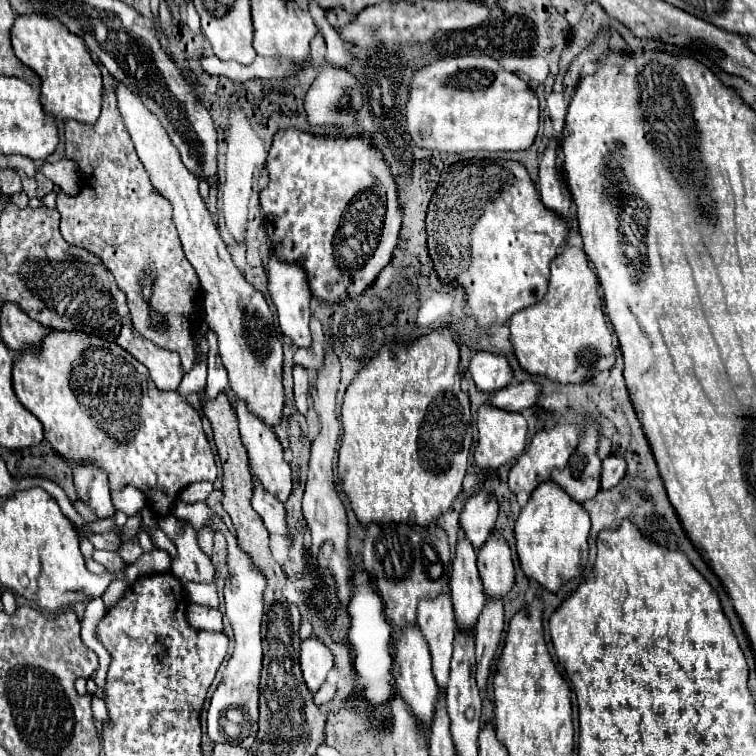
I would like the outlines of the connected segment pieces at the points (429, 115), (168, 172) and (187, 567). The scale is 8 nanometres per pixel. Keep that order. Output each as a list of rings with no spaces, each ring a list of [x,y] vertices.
[[[445,57],[413,73],[405,127],[423,149],[443,153],[521,151],[535,141],[539,101],[521,77],[503,69],[493,57]]]
[[[123,83],[115,85],[119,111],[123,115],[125,127],[133,139],[137,155],[145,165],[153,187],[173,203],[173,219],[179,231],[179,239],[185,251],[185,257],[197,271],[201,289],[203,289],[203,307],[209,327],[219,337],[219,355],[229,373],[229,387],[233,393],[247,403],[249,411],[259,417],[269,429],[277,427],[283,417],[283,383],[281,383],[281,365],[283,349],[279,335],[275,331],[273,313],[263,297],[251,283],[245,281],[243,273],[233,265],[231,255],[207,211],[199,189],[197,177],[183,167],[177,149],[171,139],[165,135],[157,117],[147,111],[143,101],[133,95]]]
[[[173,514],[161,517],[158,522],[167,537],[177,545],[177,557],[171,561],[171,573],[177,575],[183,583],[199,581],[213,583],[215,569],[211,559],[199,549],[197,533],[191,523],[183,523]]]

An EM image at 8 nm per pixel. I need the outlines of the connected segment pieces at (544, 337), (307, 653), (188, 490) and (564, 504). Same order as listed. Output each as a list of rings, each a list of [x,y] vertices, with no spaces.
[[[565,247],[563,253],[557,255],[551,263],[551,277],[547,295],[513,315],[511,323],[511,343],[515,347],[515,355],[521,367],[531,375],[543,375],[559,383],[585,383],[591,381],[599,371],[611,369],[615,363],[615,351],[611,345],[611,331],[605,321],[601,297],[599,297],[599,281],[593,269],[589,267],[589,259],[579,247]]]
[[[309,637],[301,643],[299,663],[301,663],[301,671],[307,687],[315,693],[317,685],[325,681],[329,669],[333,667],[333,655],[325,647],[325,643],[321,643],[317,637]]]
[[[197,481],[197,483],[191,483],[189,487],[185,487],[181,491],[179,499],[185,501],[185,503],[197,503],[197,501],[205,501],[211,491],[213,491],[213,483],[209,483],[209,481]]]
[[[543,481],[521,509],[515,523],[517,555],[527,577],[537,579],[549,591],[557,591],[565,581],[577,577],[587,563],[587,537],[591,529],[589,513],[569,493],[553,483]]]

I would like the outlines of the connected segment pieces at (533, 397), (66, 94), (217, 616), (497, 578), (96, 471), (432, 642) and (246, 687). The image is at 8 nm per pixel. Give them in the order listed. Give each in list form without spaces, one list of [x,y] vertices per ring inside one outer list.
[[[523,381],[523,383],[511,383],[507,387],[503,387],[501,391],[497,391],[489,403],[493,403],[495,407],[501,409],[509,409],[509,411],[523,411],[529,409],[537,403],[541,395],[541,385],[535,381]]]
[[[17,15],[11,27],[13,51],[41,77],[41,103],[57,119],[95,123],[101,113],[101,71],[91,59],[83,37],[73,35],[59,19],[47,15]]]
[[[189,605],[187,619],[193,627],[197,629],[213,629],[213,631],[223,631],[223,617],[219,609],[213,607],[203,607],[203,605]]]
[[[497,531],[483,543],[479,557],[477,557],[477,567],[485,585],[487,597],[501,597],[505,599],[507,591],[513,585],[515,573],[513,573],[513,557],[511,549]]]
[[[87,463],[77,465],[73,467],[73,483],[77,497],[91,507],[97,519],[107,519],[115,515],[105,471],[101,471],[99,467],[89,467]]]
[[[441,593],[433,599],[421,599],[417,609],[417,623],[431,649],[435,681],[439,687],[445,687],[445,679],[449,679],[449,661],[457,629],[451,595]]]
[[[235,651],[237,655],[231,657],[227,667],[223,669],[223,681],[219,683],[217,691],[211,697],[209,715],[207,715],[207,735],[213,743],[229,743],[239,745],[243,749],[251,749],[255,737],[257,737],[257,721],[259,721],[259,673],[263,659],[249,659],[249,655],[241,655],[241,651]]]

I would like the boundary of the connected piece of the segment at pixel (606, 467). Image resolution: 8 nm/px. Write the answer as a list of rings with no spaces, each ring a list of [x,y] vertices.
[[[609,455],[607,459],[603,459],[603,475],[601,475],[601,489],[609,489],[613,485],[617,485],[621,481],[621,477],[625,475],[627,463],[623,457],[617,455]]]

